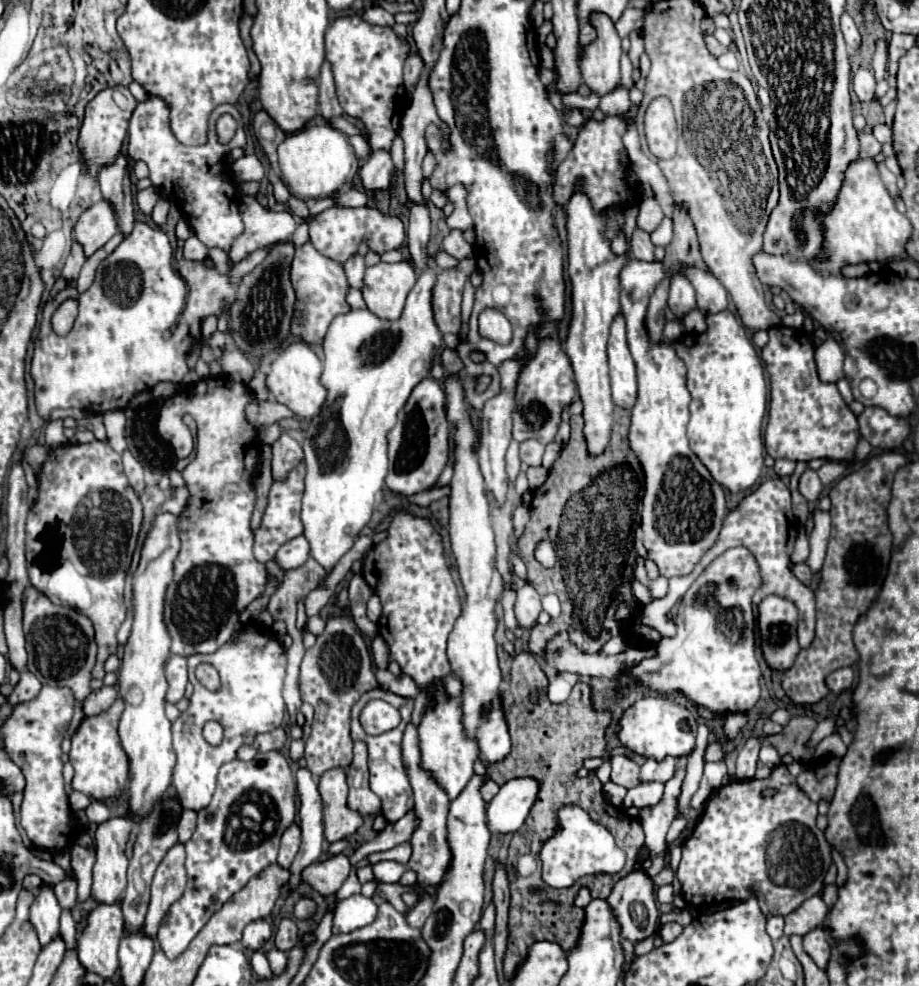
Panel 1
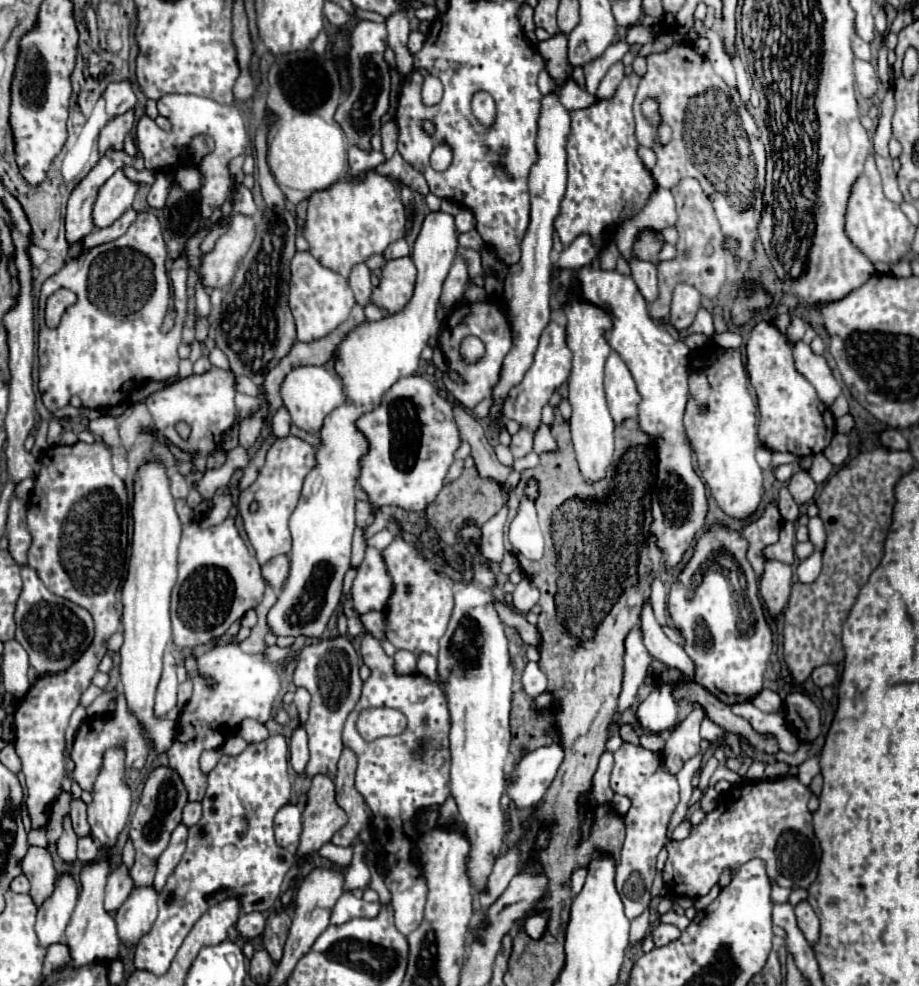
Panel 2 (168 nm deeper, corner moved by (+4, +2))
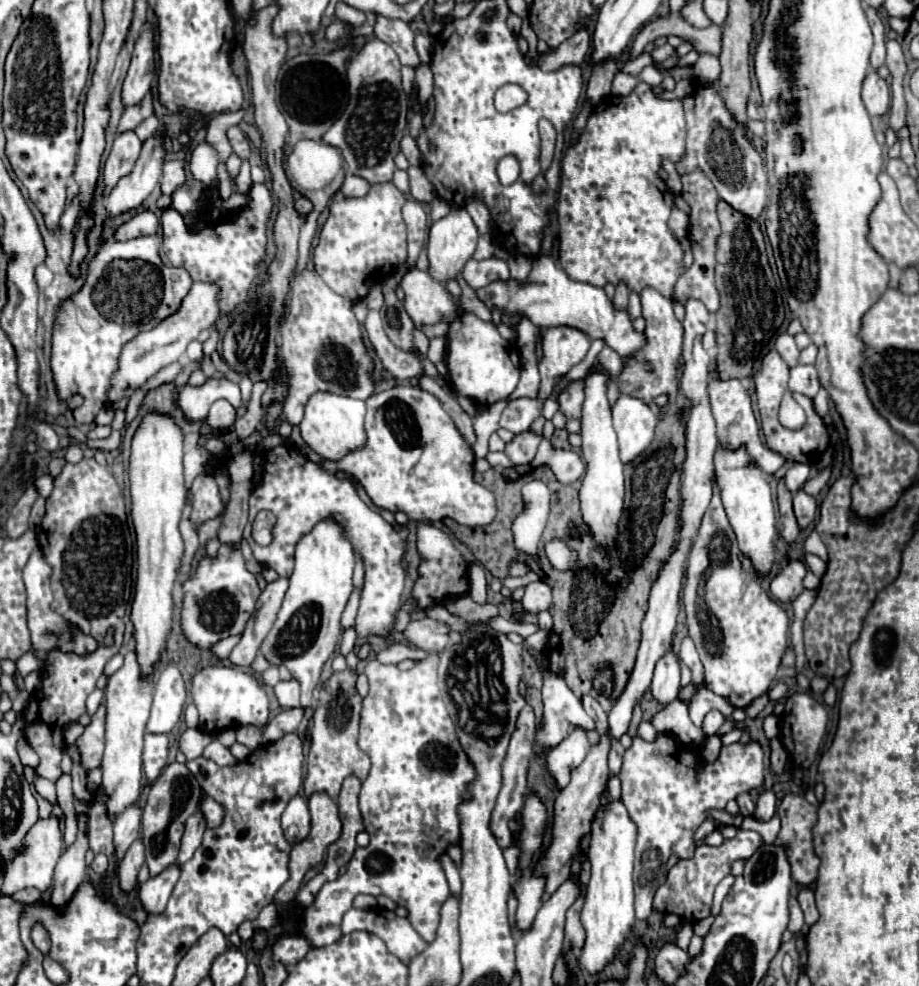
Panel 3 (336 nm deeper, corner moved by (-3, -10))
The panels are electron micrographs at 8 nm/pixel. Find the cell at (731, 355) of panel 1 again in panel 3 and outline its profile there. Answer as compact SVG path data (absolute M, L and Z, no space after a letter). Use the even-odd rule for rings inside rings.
M717 445L715 473L717 473L717 485L723 499L723 507L737 535L739 549L753 561L753 567L759 575L769 573L775 561L773 545L775 545L775 535L777 535L777 501L767 481L767 475L761 471L755 459L747 453L745 445L739 445L737 449Z

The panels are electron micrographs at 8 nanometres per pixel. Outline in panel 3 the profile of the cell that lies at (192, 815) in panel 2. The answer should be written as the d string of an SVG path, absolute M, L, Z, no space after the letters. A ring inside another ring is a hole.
M203 793L203 799L201 799L201 813L203 813L205 823L207 823L209 829L221 825L223 809L221 809L221 805L217 805L217 801L211 799L207 793Z

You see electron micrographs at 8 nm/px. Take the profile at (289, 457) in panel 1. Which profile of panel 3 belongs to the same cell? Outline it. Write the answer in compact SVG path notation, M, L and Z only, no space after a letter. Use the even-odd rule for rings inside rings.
M305 269L291 281L291 301L287 309L285 323L281 325L281 357L291 375L289 395L283 407L285 421L299 425L305 401L319 389L355 399L371 397L373 361L367 355L363 329L353 315L353 303L337 295L315 271Z

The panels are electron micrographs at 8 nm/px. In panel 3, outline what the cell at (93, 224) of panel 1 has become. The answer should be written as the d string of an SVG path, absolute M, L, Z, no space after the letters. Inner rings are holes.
M155 135L143 145L133 173L123 177L113 189L113 193L103 201L111 217L141 207L141 203L149 197L153 187L159 183L163 157L165 157L163 141Z

